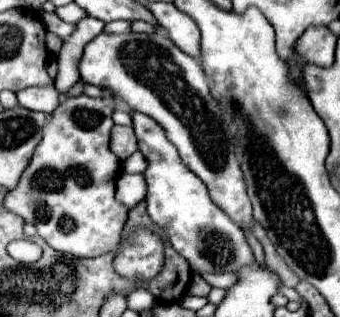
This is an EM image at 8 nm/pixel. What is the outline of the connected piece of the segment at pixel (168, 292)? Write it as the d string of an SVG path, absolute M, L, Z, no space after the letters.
M164 237L164 267L154 279L142 281L142 285L148 287L158 301L176 301L186 293L188 273L188 261L180 257Z

